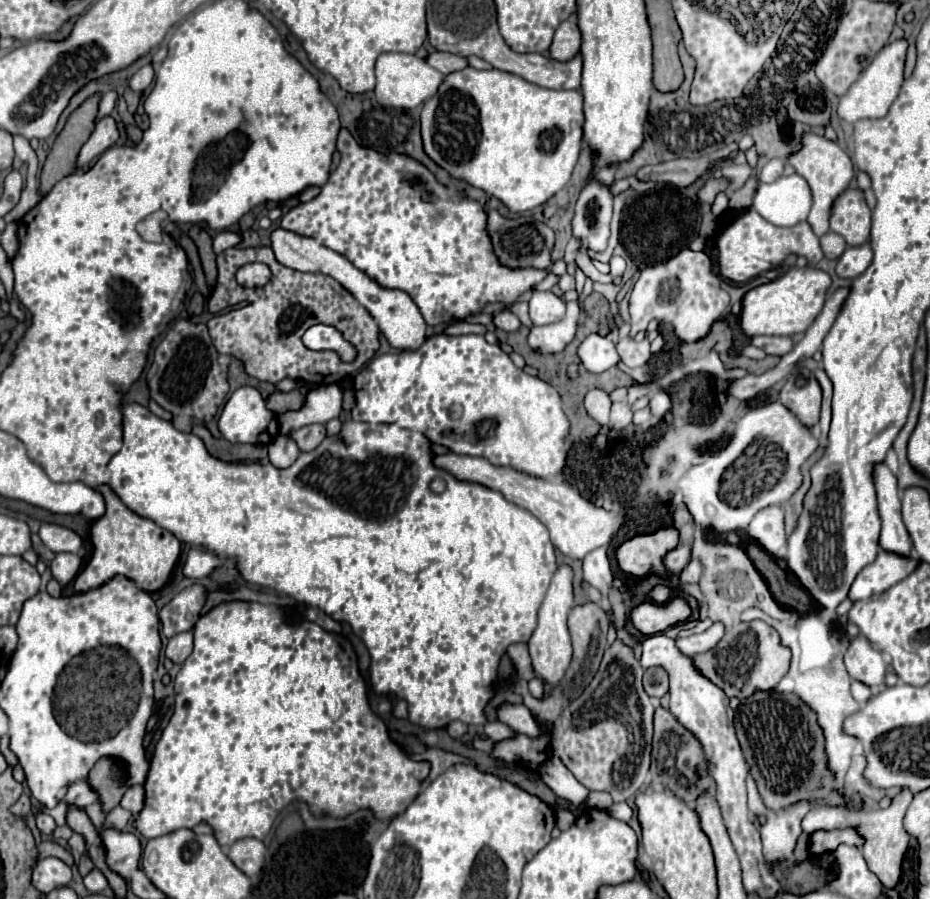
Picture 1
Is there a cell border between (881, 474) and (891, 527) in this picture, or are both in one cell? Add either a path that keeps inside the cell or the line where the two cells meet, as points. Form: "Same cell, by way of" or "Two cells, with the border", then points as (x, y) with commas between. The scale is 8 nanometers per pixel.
Same cell, by way of (891, 504)

